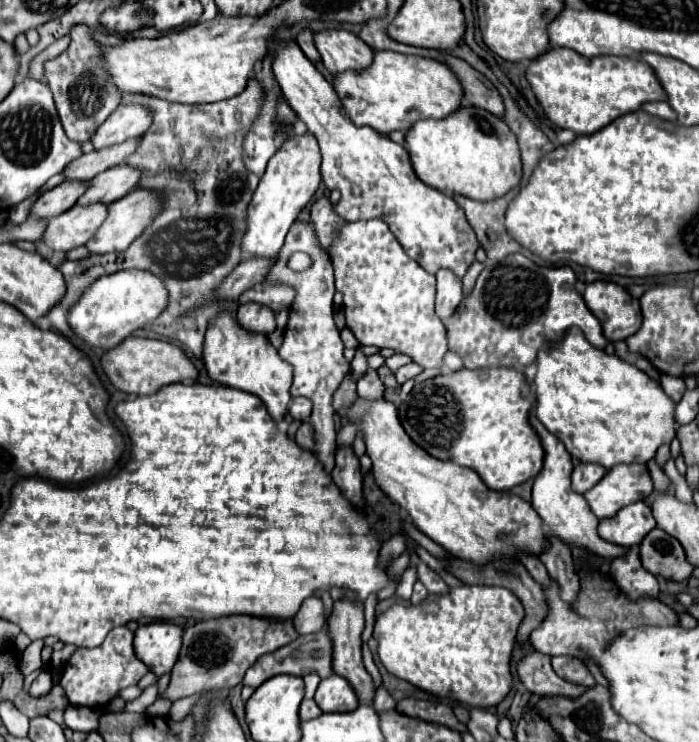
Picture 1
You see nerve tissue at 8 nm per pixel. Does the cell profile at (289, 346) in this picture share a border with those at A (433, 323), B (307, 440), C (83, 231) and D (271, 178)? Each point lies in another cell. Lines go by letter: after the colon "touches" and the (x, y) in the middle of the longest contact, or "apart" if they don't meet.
A: touches (333, 270)
B: touches (313, 433)
C: apart
D: touches (285, 237)

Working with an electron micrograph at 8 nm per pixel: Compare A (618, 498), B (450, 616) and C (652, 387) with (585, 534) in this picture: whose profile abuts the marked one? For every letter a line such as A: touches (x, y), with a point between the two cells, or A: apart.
A: touches (590, 507)
B: apart
C: touches (552, 433)

